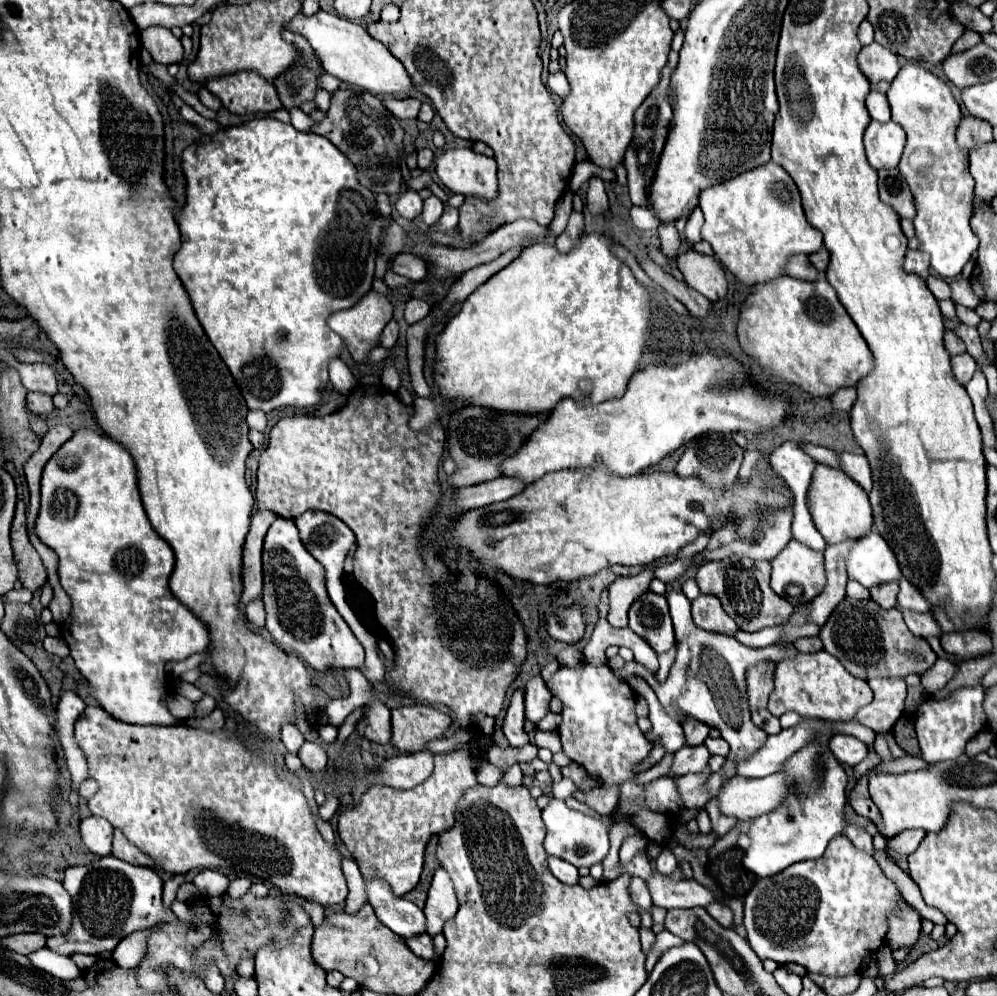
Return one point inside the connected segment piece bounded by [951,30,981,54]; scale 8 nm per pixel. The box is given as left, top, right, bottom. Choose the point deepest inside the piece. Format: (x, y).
(969, 39)

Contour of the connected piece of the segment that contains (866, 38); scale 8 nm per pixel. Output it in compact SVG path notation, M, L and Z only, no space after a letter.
M863 20L863 22L859 24L857 36L859 36L859 42L861 42L861 44L871 44L871 42L873 42L873 28L871 28L869 20Z

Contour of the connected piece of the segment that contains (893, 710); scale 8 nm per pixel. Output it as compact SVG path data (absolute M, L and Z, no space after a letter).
M871 678L869 686L875 698L869 706L857 712L855 720L859 720L875 732L891 730L903 712L907 684L903 678Z

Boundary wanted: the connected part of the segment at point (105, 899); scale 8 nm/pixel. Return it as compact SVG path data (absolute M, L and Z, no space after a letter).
M109 854L97 858L91 864L67 868L63 884L73 898L75 922L67 936L47 938L45 946L57 954L71 956L75 952L111 952L123 940L123 936L153 928L159 922L176 922L175 914L161 900L163 880L157 876L153 868L133 866Z

